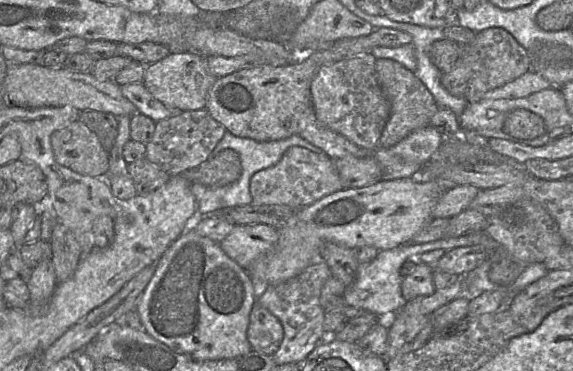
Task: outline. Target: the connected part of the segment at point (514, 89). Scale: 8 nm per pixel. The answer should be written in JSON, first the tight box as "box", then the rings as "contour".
{"box":[487,69,556,100],"contour":[[[531,69],[519,78],[494,89],[487,95],[495,100],[525,98],[541,90],[556,87],[547,79],[543,78],[537,71]]]}

